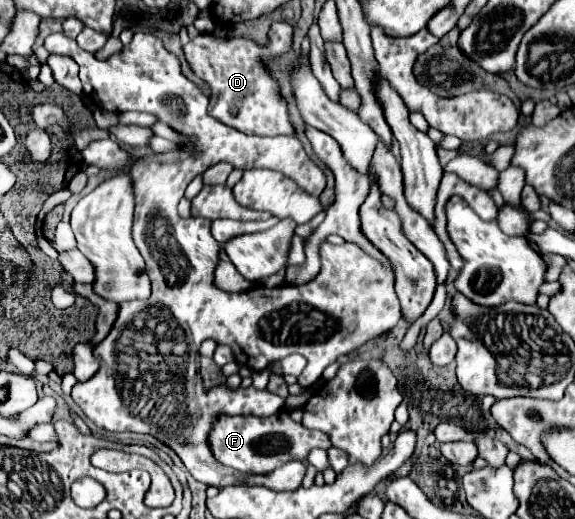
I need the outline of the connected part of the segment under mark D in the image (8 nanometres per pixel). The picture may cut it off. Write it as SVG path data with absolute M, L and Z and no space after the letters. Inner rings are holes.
M277 23L277 29L269 29L269 45L259 45L245 37L221 39L221 37L215 37L213 33L199 33L193 41L189 41L185 45L189 65L213 89L213 97L209 103L209 115L249 135L293 137L295 133L289 123L287 103L281 99L275 79L267 77L267 71L261 65L261 59L287 53L291 49L291 37L293 37L291 25ZM207 45L211 45L211 51L205 51Z

